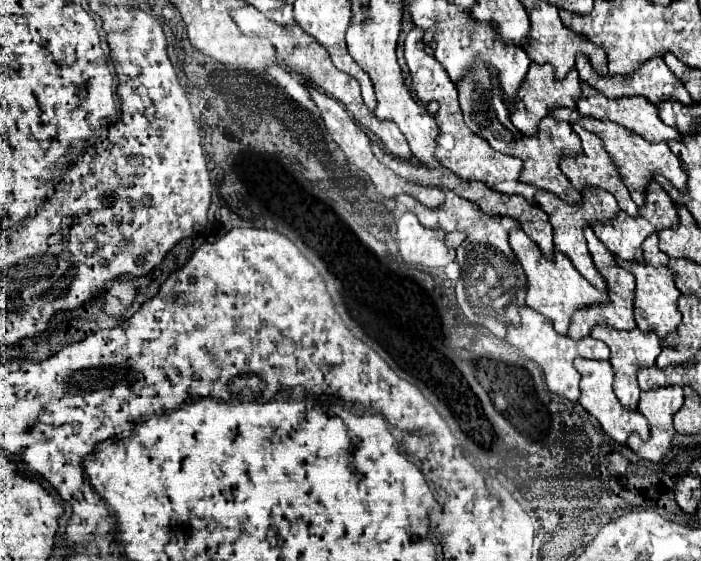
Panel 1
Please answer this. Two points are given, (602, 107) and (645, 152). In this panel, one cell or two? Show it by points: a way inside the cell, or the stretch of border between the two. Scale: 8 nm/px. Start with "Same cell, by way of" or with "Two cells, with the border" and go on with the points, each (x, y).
Two cells, with the border (577, 110), (579, 115), (586, 118), (595, 118), (596, 120), (620, 124), (620, 126), (639, 134), (648, 142), (668, 143)

